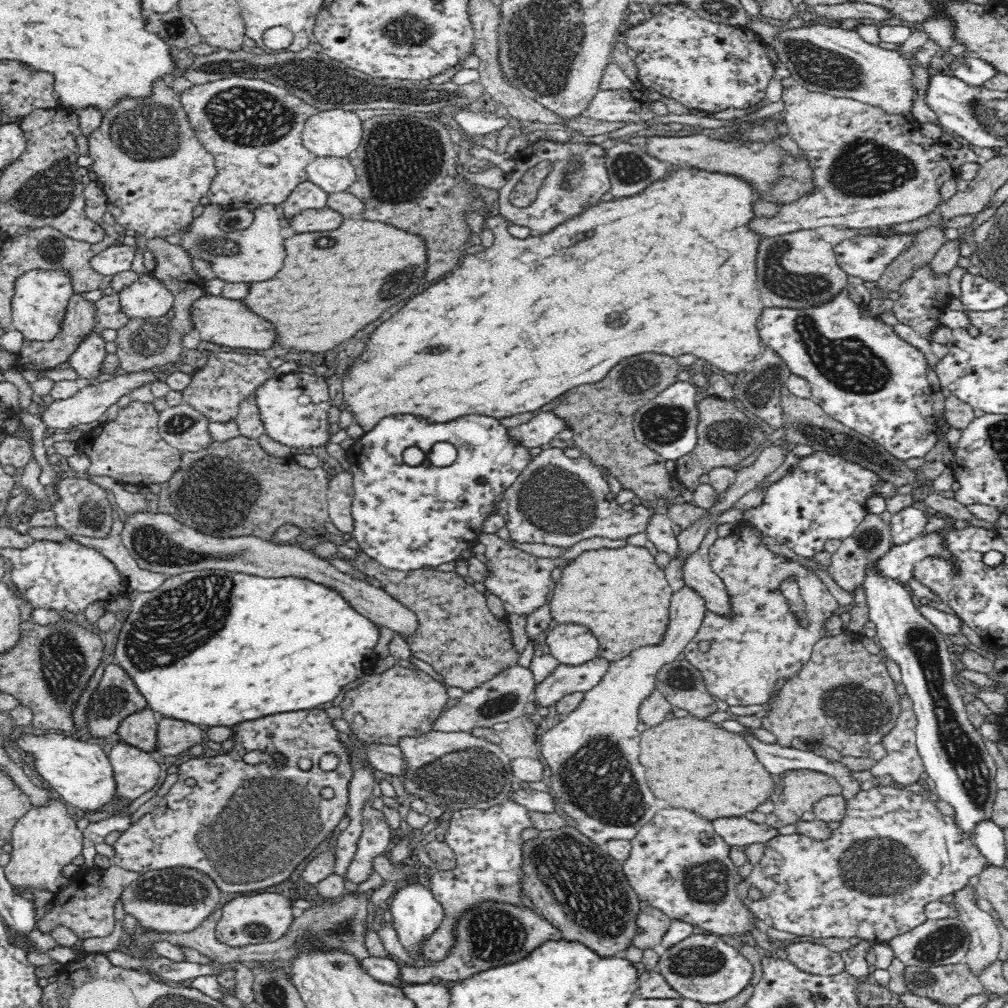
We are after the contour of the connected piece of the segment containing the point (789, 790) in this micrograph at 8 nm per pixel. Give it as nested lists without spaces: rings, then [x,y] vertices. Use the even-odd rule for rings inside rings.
[[[794,770],[780,774],[781,790],[774,798],[774,810],[767,815],[765,823],[774,828],[788,826],[788,824],[798,823],[804,812],[812,811],[816,802],[822,800],[824,796],[838,796],[841,794],[841,786],[827,774],[811,770]]]

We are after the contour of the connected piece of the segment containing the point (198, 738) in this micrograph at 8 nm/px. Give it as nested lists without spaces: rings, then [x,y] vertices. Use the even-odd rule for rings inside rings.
[[[159,717],[158,719],[158,751],[156,757],[166,758],[174,762],[174,756],[186,752],[196,744],[204,745],[205,732],[198,725]]]

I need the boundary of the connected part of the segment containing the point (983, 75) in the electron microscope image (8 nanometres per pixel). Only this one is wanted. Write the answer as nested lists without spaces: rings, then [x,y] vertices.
[[[956,56],[947,67],[947,74],[966,82],[969,86],[982,86],[990,78],[994,78],[997,71],[984,60],[974,57]]]

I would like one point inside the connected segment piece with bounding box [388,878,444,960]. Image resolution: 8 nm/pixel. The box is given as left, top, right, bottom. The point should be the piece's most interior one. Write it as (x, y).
(415, 912)

